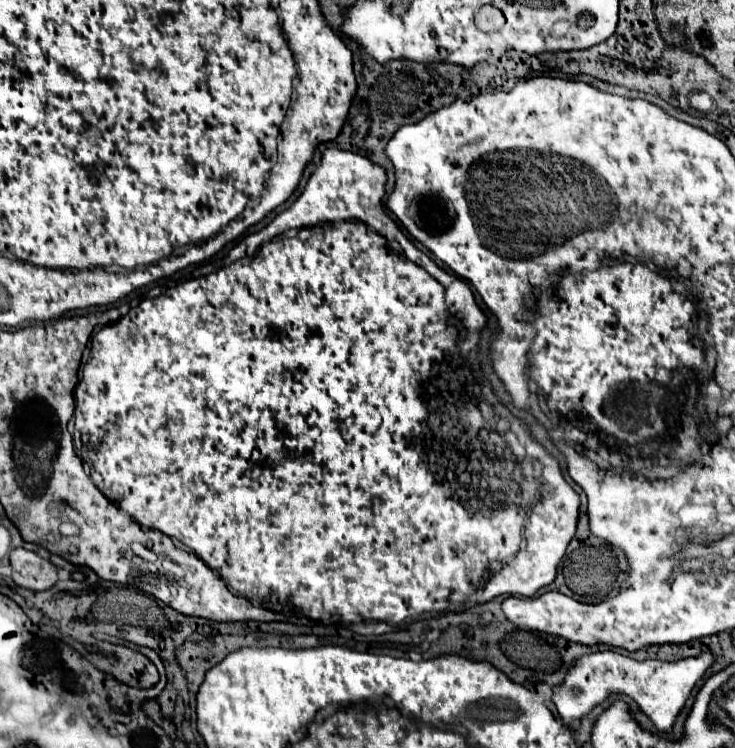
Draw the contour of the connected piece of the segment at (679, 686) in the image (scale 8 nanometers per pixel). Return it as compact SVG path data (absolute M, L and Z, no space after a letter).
M595 652L579 658L575 666L567 670L565 682L559 688L553 688L553 702L563 722L567 726L573 726L577 718L591 712L603 700L619 698L619 694L625 694L637 702L641 712L651 718L657 730L671 732L671 726L679 710L683 708L685 700L689 698L691 688L711 664L713 664L711 652L705 652L699 658L687 658L679 662L661 662L661 660L637 662L619 652Z

